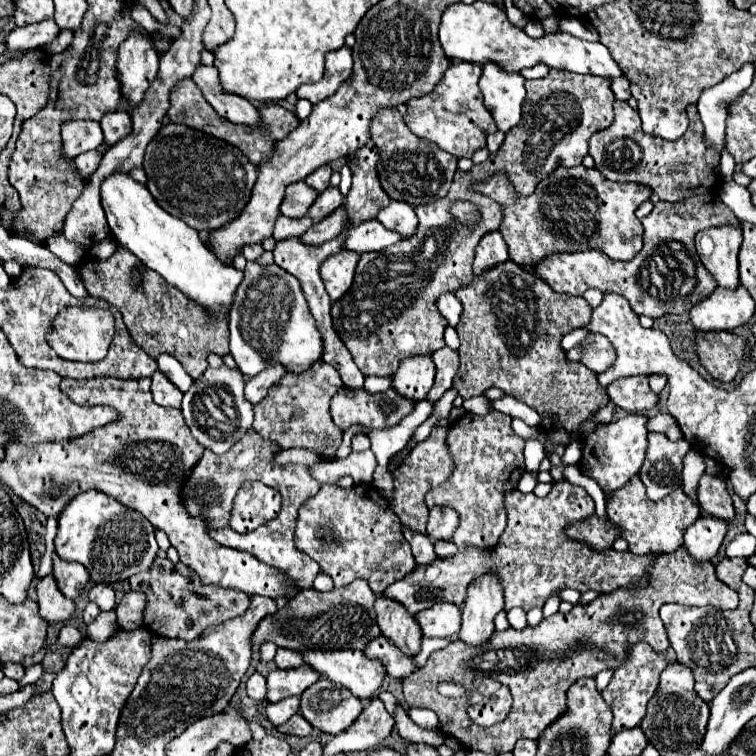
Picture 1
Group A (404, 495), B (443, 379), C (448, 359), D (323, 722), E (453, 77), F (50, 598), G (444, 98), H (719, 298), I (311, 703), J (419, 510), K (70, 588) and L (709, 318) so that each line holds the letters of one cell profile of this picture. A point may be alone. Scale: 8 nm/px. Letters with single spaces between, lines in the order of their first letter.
A J
B C
D I
E G
F
H L
K

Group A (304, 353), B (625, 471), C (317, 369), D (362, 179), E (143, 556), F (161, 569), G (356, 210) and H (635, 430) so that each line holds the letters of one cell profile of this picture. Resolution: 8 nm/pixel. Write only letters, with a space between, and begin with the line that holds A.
A
B H
C
D G
E
F

